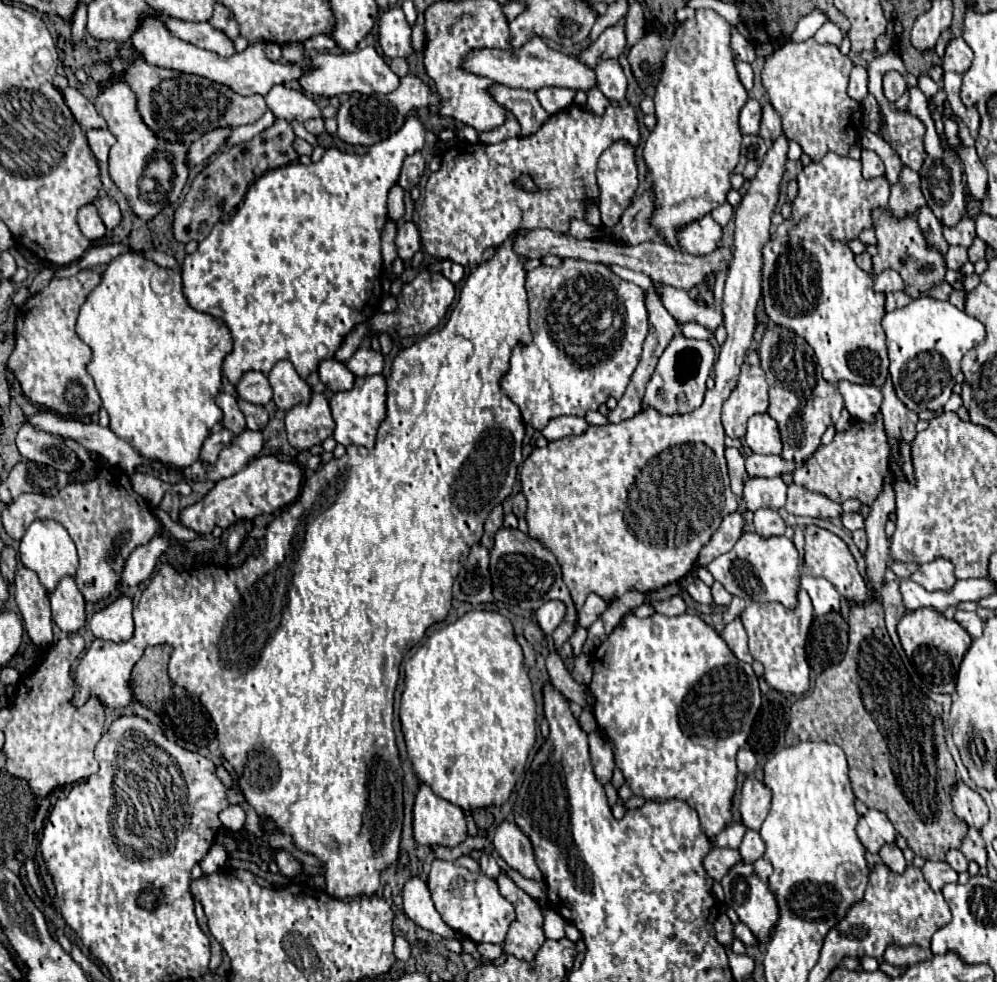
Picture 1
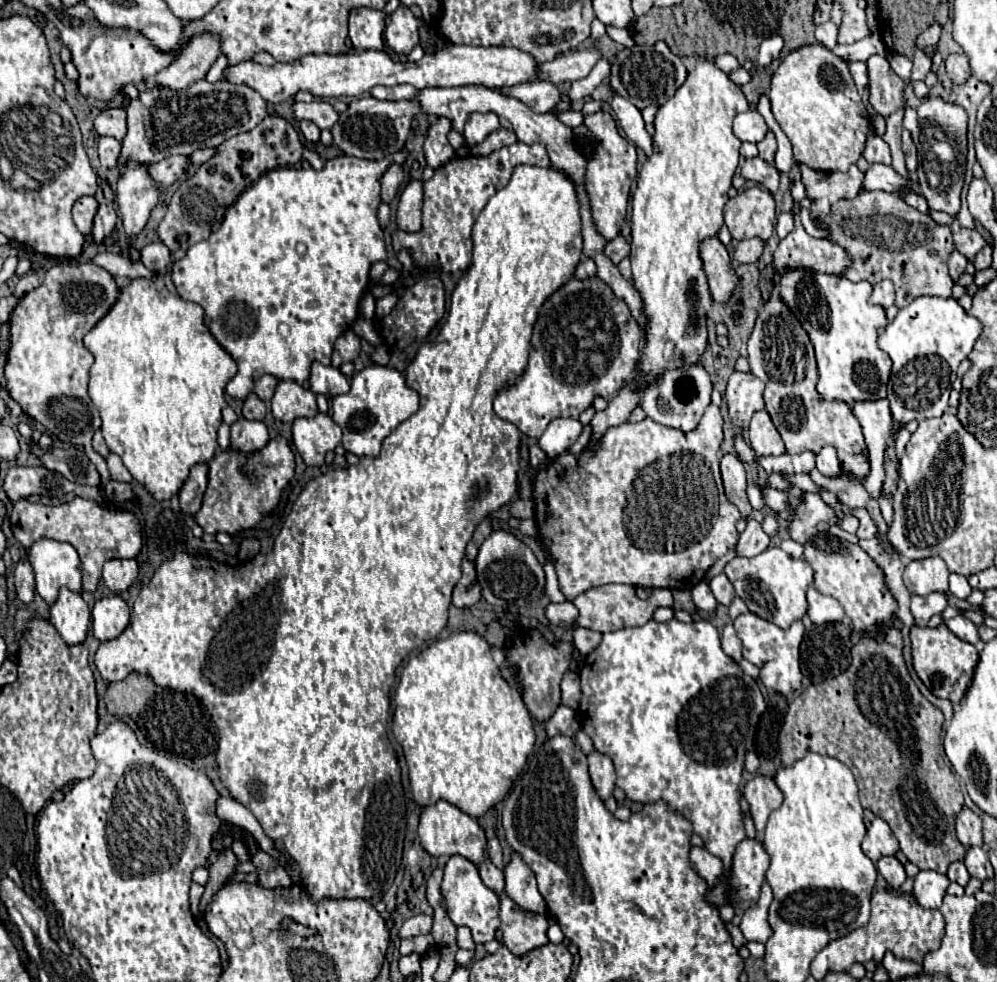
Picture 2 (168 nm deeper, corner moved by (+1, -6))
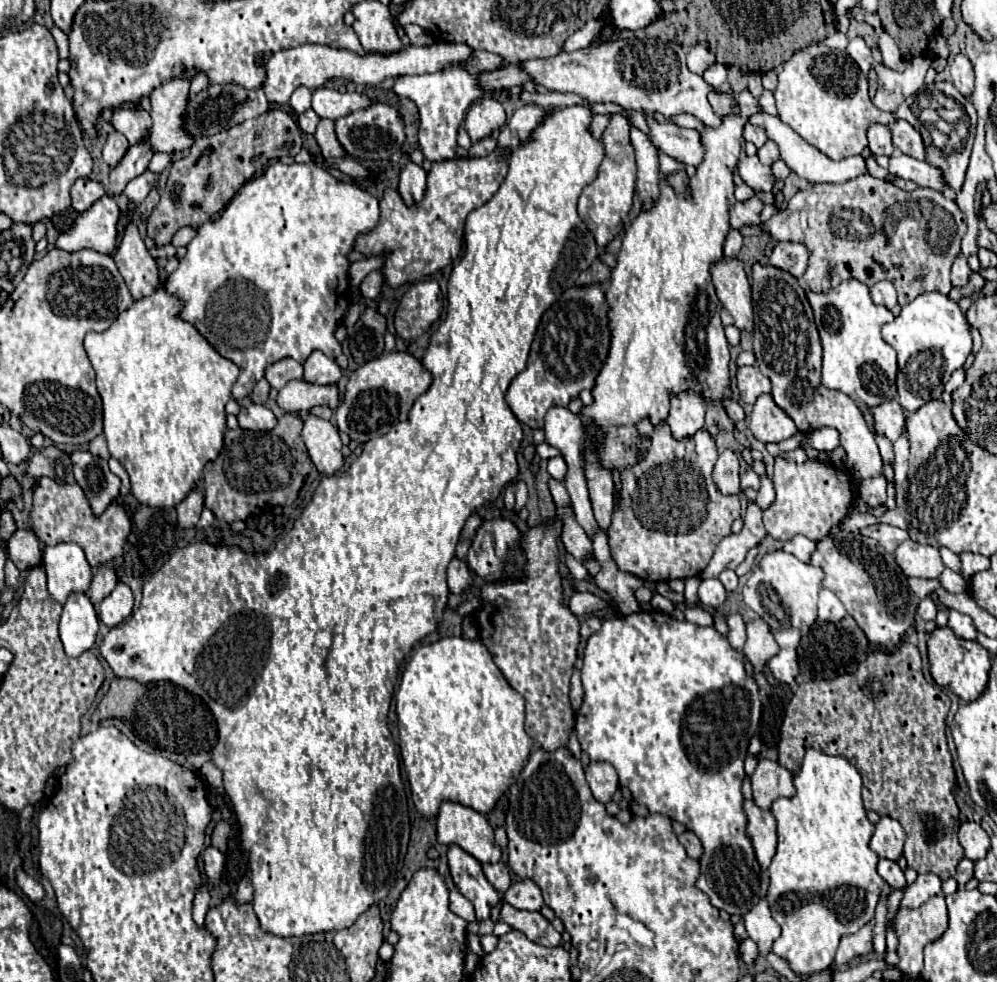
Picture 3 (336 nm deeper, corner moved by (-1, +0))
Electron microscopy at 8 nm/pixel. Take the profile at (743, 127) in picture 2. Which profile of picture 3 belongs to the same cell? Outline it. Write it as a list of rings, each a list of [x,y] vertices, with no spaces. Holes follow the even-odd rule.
[[[746,124],[746,128],[744,128],[744,140],[752,142],[756,148],[762,148],[768,138],[766,138],[766,132],[762,128],[752,126],[752,124]]]

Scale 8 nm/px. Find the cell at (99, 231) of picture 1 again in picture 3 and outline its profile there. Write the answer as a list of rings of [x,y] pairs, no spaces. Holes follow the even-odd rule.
[[[80,178],[74,182],[72,186],[72,208],[76,212],[84,212],[88,210],[98,198],[102,198],[106,194],[104,186],[98,180],[92,178]]]

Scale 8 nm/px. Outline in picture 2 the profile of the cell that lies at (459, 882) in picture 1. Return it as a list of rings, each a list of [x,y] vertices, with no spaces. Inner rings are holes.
[[[450,856],[444,868],[444,880],[440,892],[442,892],[442,906],[448,918],[454,922],[454,926],[468,926],[476,944],[486,944],[494,940],[496,930],[500,928],[498,896],[488,886],[484,886],[478,868],[470,860],[462,856]]]

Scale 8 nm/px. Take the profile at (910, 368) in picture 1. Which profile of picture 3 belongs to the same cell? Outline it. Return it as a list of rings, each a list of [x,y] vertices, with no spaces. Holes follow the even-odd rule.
[[[940,292],[920,294],[906,304],[894,322],[882,328],[882,338],[898,352],[898,396],[906,412],[918,410],[932,398],[940,398],[950,374],[964,366],[972,352],[972,336],[960,306]]]

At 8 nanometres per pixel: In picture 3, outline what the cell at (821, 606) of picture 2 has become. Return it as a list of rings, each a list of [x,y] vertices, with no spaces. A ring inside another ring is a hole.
[[[822,588],[820,600],[818,600],[818,618],[826,620],[826,622],[840,622],[846,614],[848,612],[846,612],[844,604],[840,602],[840,598],[834,592]]]

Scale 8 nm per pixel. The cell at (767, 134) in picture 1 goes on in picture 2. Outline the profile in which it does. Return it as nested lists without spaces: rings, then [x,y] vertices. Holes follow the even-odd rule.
[[[768,130],[768,134],[764,136],[762,142],[758,142],[758,150],[760,150],[760,158],[766,162],[774,162],[774,152],[776,152],[776,138],[774,132]]]

